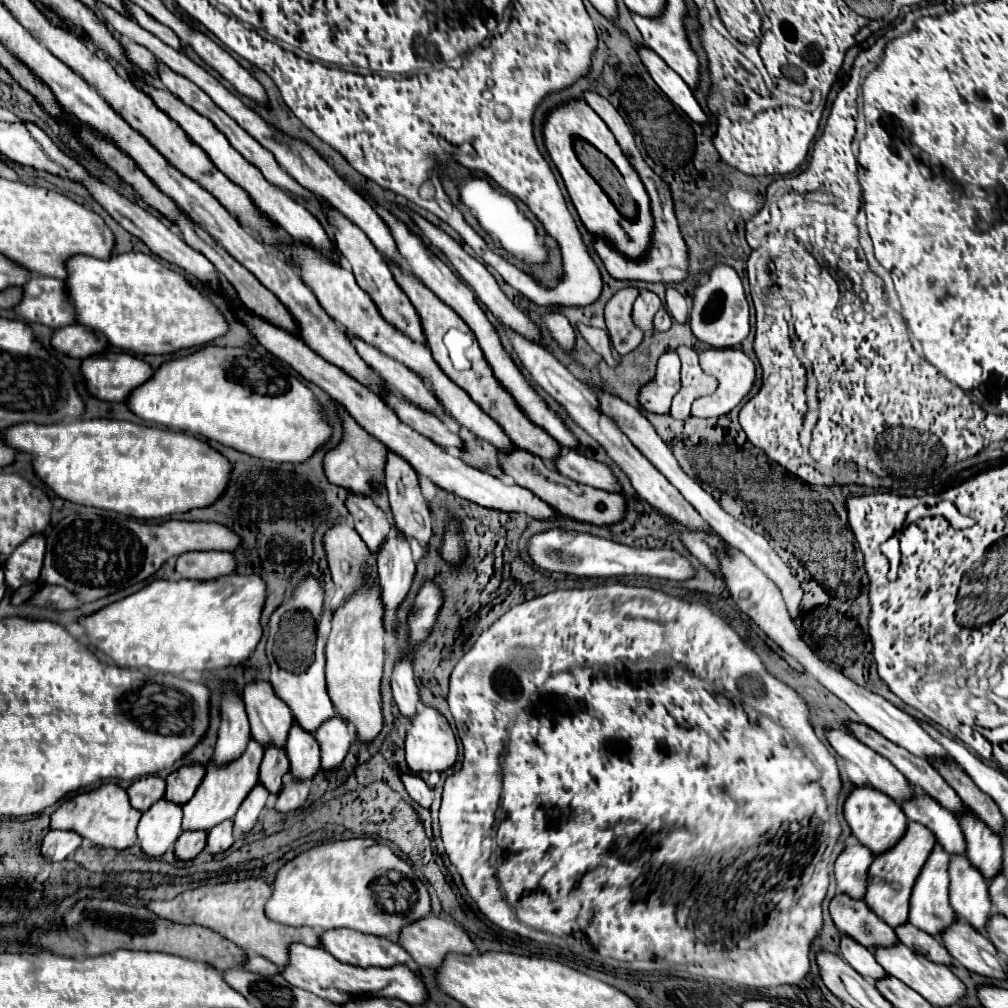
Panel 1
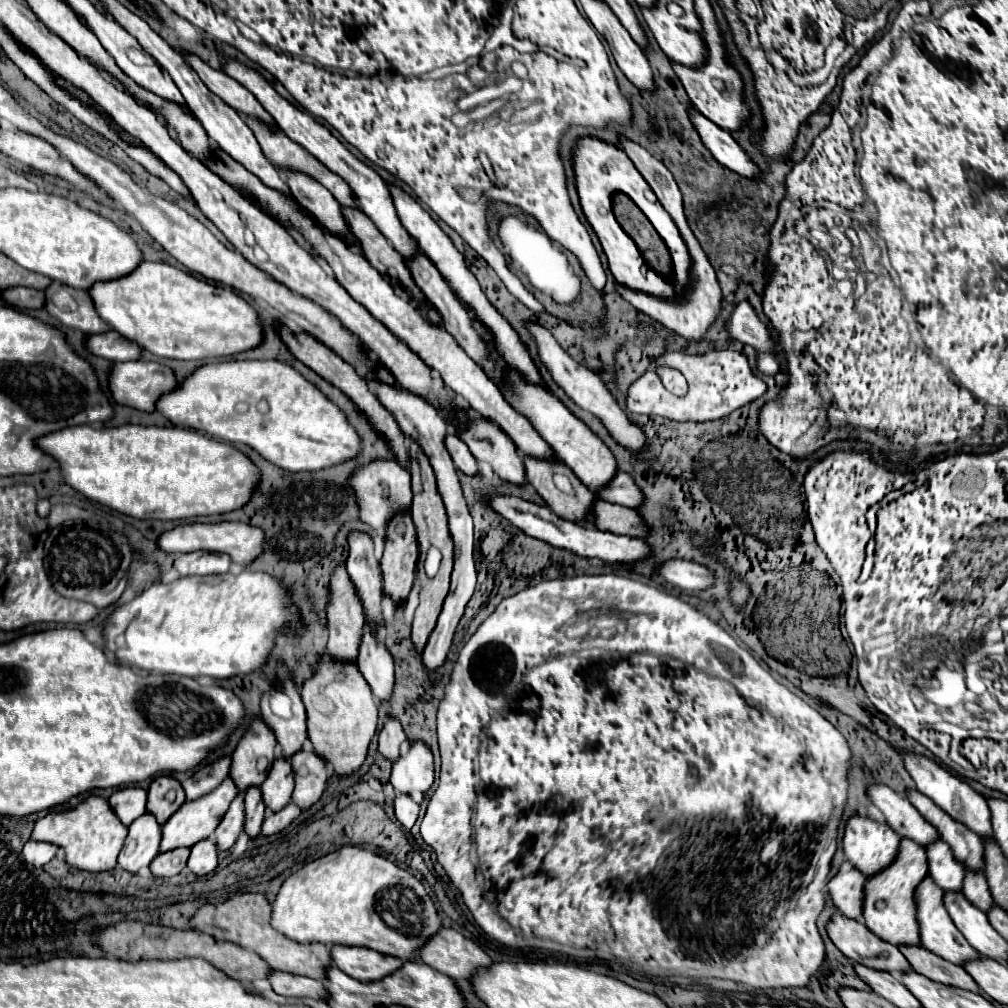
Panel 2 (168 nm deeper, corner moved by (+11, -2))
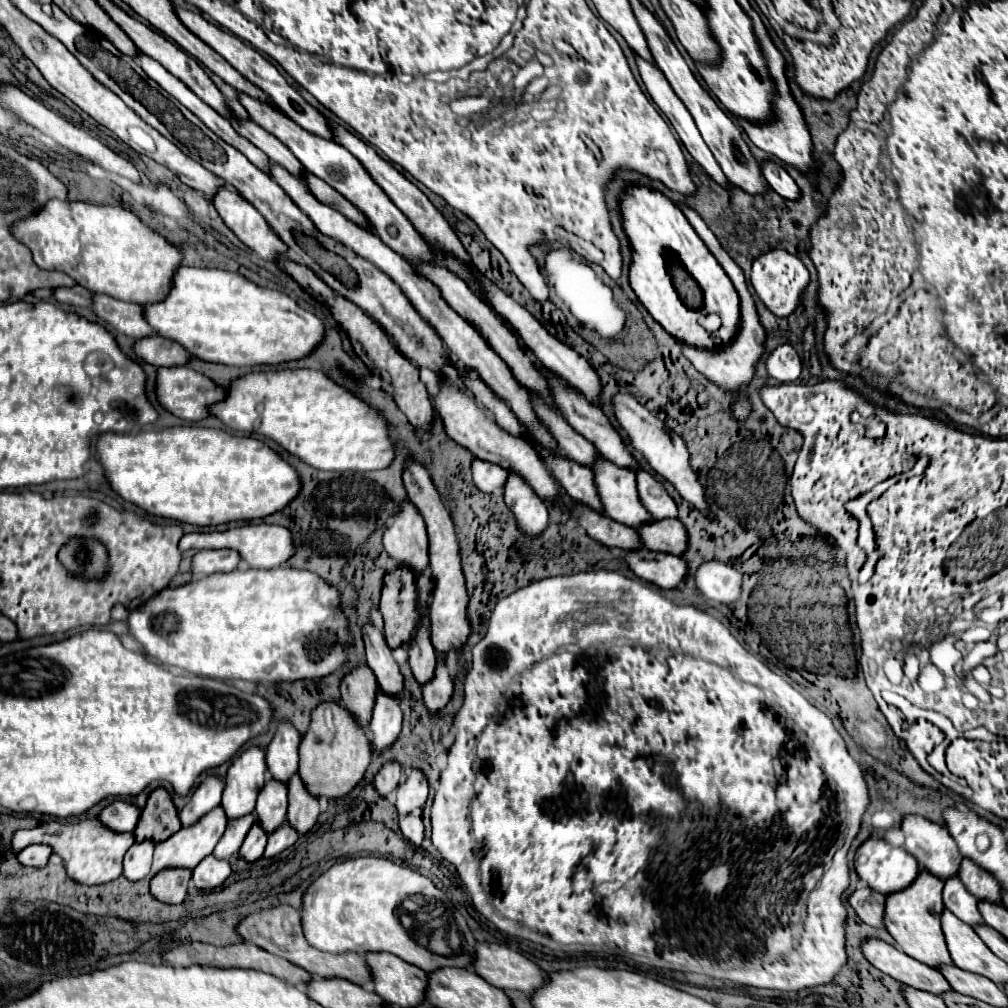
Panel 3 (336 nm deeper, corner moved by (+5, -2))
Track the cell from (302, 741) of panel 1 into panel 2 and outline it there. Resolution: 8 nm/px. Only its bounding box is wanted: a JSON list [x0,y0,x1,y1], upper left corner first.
[260,760,294,812]

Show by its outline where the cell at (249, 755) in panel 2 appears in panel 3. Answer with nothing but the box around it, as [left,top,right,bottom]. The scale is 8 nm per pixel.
[222,746,268,818]

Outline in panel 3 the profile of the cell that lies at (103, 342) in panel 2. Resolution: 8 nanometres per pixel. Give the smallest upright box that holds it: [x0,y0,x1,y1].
[132,336,190,366]

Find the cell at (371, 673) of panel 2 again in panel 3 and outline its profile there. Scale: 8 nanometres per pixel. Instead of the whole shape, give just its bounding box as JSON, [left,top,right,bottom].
[370,692,402,754]

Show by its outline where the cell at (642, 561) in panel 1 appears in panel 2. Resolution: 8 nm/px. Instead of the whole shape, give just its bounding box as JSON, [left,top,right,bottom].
[660,560,714,590]

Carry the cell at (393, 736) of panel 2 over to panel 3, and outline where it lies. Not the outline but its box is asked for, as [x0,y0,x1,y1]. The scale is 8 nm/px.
[374,762,402,796]

